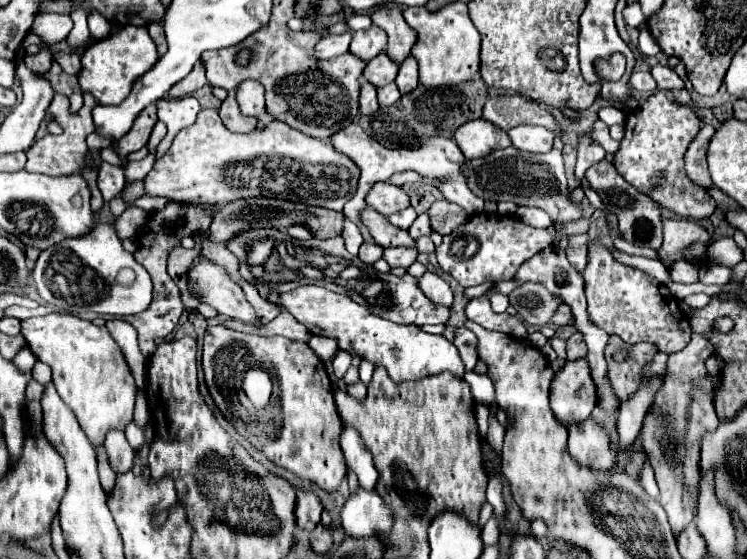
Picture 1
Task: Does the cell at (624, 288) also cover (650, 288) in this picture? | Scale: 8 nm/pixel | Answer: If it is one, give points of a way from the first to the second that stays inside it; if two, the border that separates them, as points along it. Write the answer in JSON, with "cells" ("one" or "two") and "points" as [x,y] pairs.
{"cells":"one","points":[[638,292]]}

